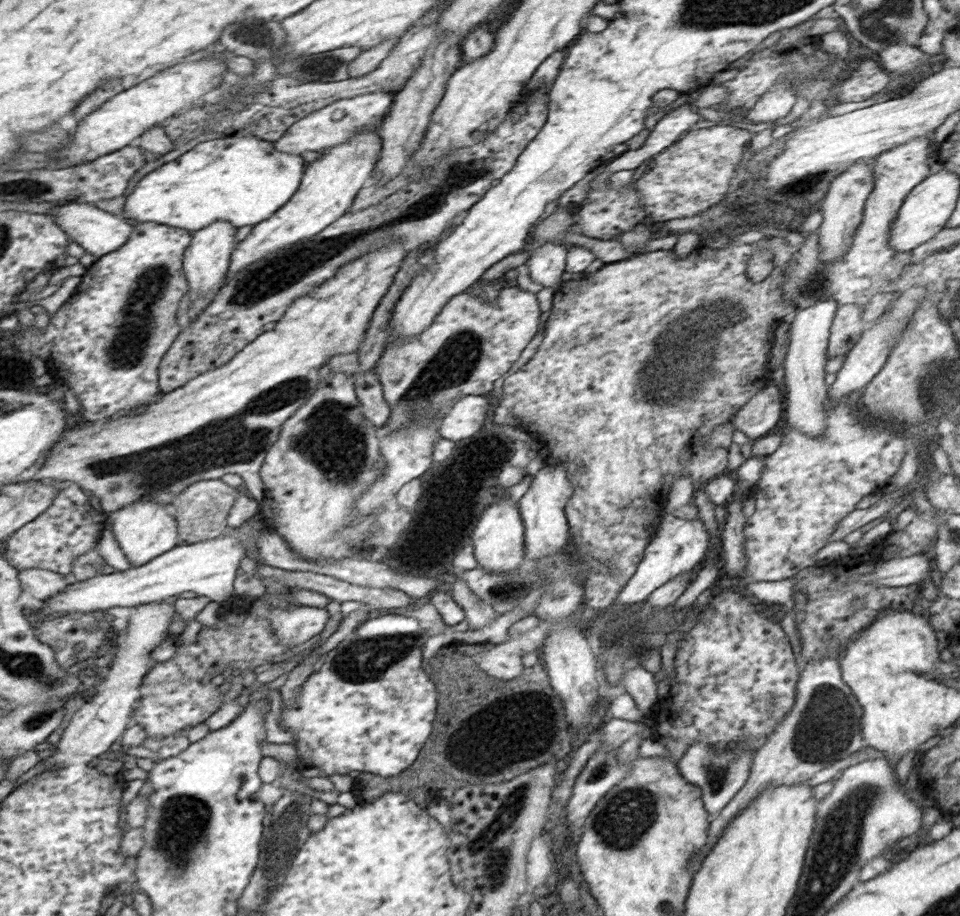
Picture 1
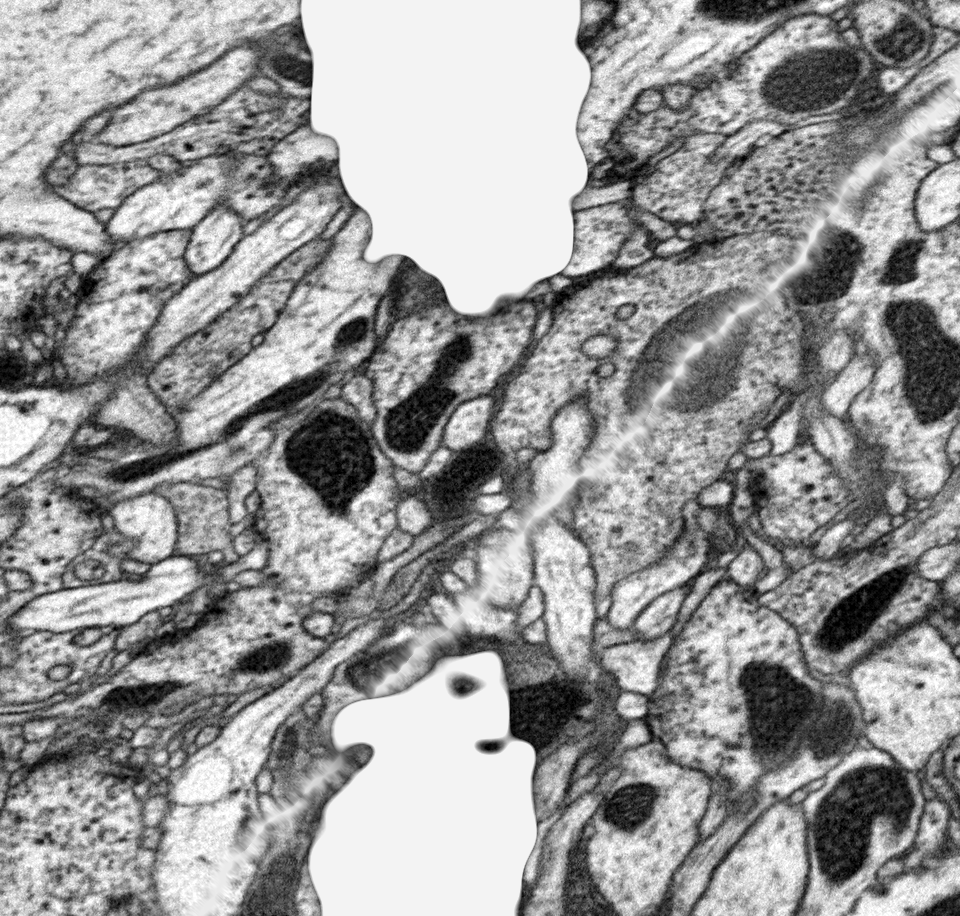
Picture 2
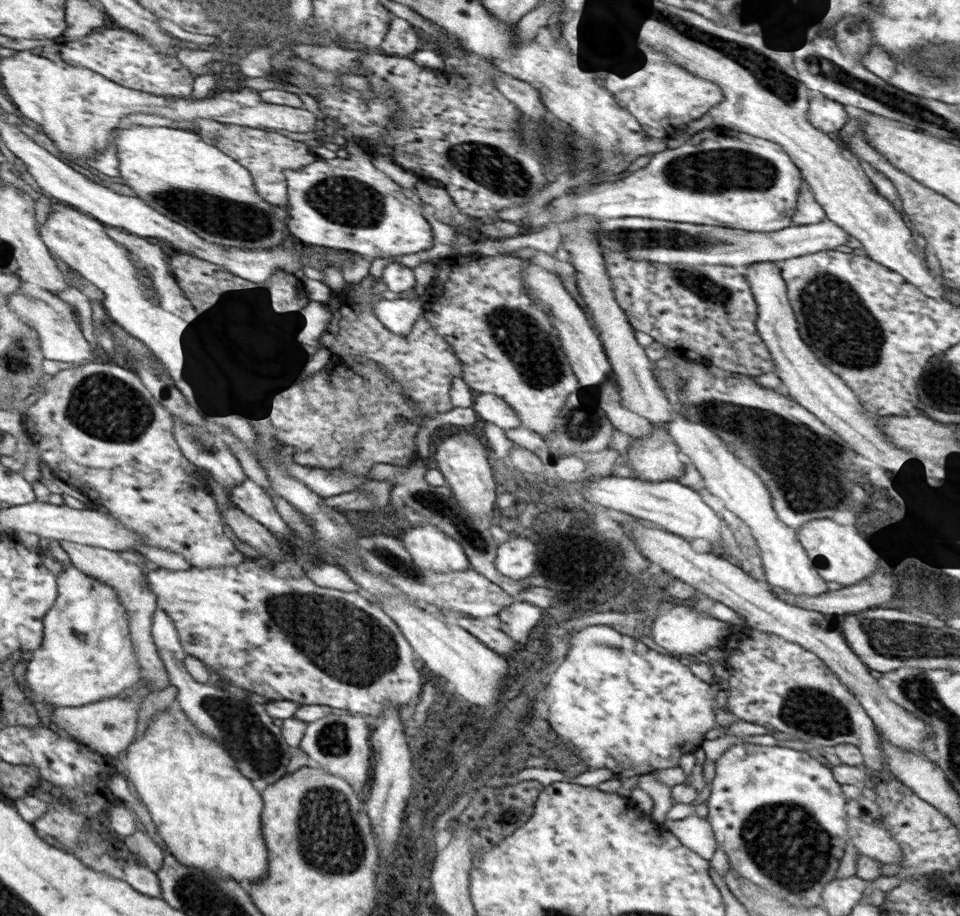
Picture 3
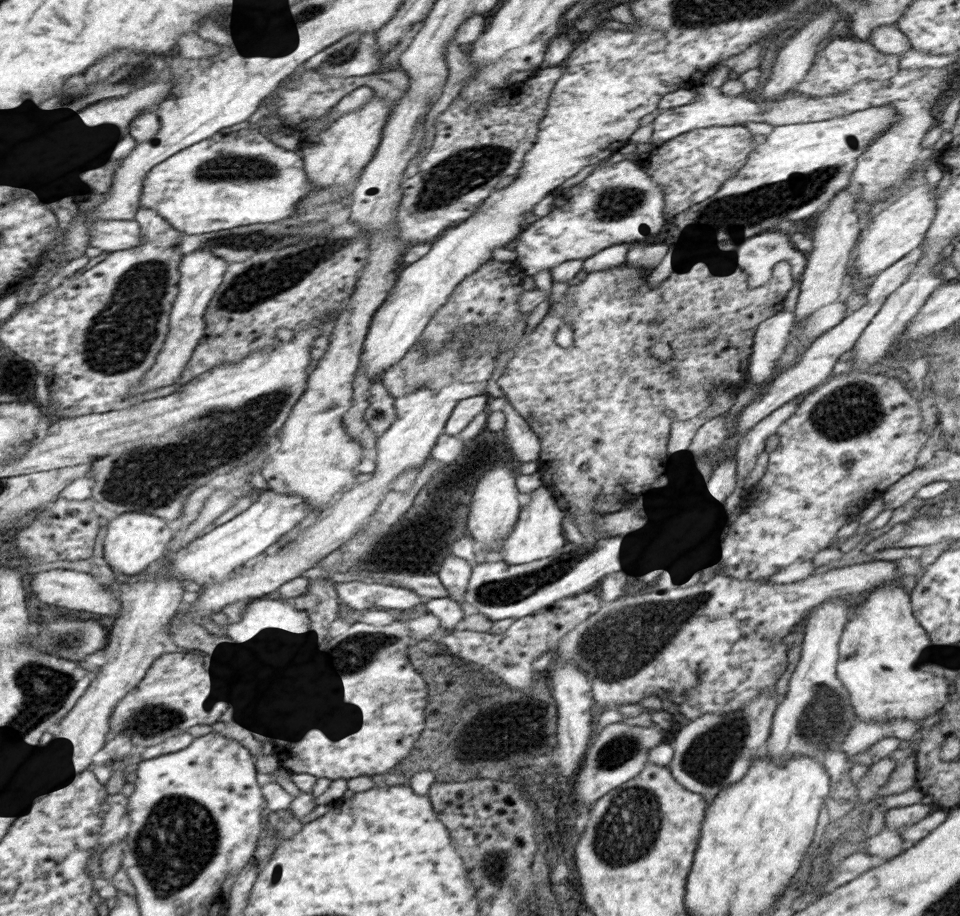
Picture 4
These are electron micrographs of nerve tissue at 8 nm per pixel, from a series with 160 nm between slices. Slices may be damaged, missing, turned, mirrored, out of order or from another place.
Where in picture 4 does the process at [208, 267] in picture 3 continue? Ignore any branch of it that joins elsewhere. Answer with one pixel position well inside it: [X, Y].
[605, 402]

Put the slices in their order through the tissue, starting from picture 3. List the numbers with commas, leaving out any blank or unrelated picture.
3, 4, 1, 2

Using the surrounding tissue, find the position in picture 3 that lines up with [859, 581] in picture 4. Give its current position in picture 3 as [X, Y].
[100, 581]

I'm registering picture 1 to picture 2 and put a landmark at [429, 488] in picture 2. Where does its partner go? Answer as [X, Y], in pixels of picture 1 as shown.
[434, 483]

